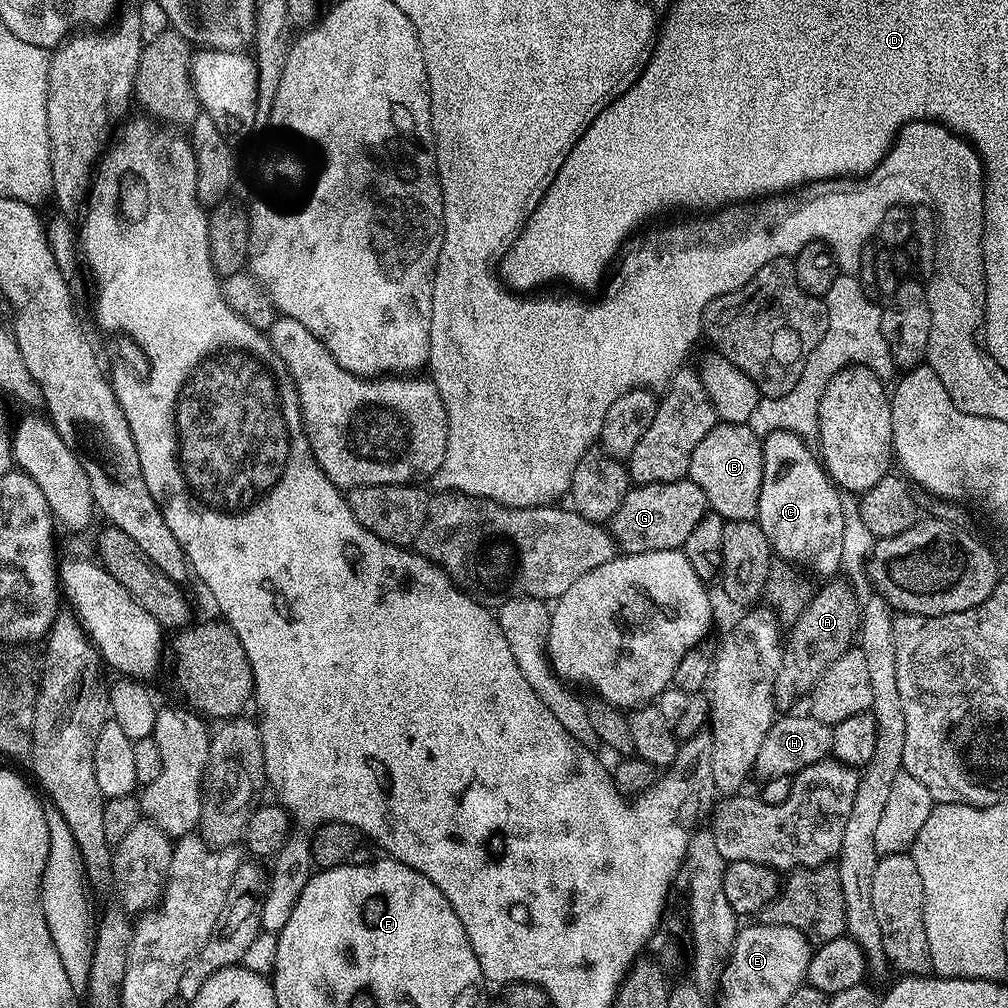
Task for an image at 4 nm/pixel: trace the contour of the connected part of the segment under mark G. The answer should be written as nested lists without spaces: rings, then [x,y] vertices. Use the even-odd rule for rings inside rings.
[[[689,478],[661,484],[638,484],[629,487],[626,498],[622,498],[622,506],[613,514],[611,536],[624,554],[683,549],[696,525],[702,523],[709,512],[706,494]]]

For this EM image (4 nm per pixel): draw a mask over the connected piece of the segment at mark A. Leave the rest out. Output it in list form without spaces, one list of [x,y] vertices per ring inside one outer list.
[[[832,578],[820,589],[811,593],[811,600],[795,617],[792,633],[783,641],[784,657],[776,679],[776,706],[788,710],[799,696],[807,697],[812,687],[824,677],[824,671],[842,654],[853,647],[860,626],[861,601],[856,601],[856,592],[841,578]]]

